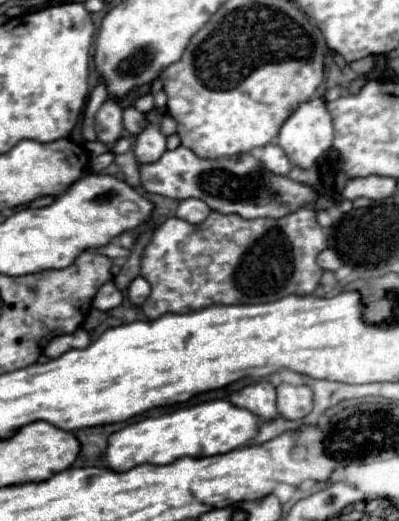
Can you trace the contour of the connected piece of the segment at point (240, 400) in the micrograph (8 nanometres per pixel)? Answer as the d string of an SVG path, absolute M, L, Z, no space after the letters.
M267 380L255 382L251 386L245 386L237 392L233 392L229 396L229 402L233 406L239 406L239 408L253 412L263 422L271 422L279 416L277 406L275 406L275 386Z

